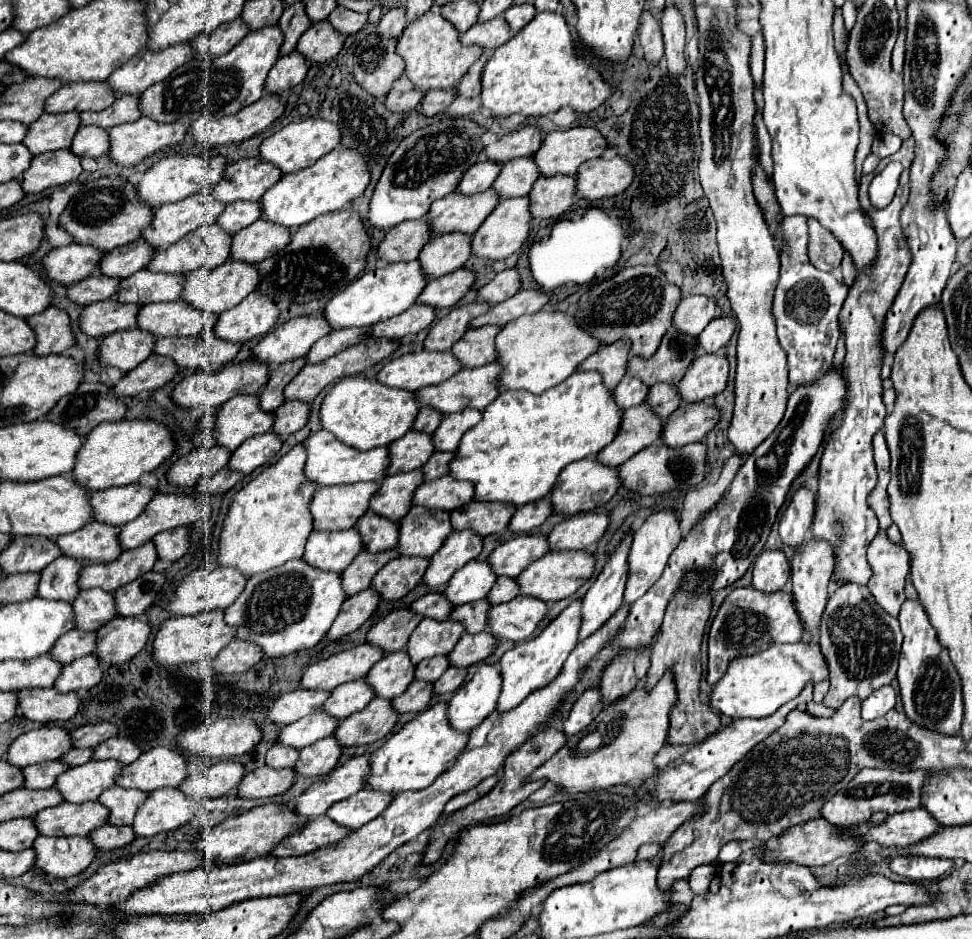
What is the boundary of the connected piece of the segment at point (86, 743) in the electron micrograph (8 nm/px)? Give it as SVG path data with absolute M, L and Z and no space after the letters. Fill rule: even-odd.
M96 723L96 725L84 725L70 731L72 747L96 747L104 739L110 739L116 735L116 727L112 723Z

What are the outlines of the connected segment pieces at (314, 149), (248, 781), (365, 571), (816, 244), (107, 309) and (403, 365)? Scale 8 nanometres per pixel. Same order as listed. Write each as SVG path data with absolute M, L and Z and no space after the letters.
M310 117L300 123L290 123L284 129L270 135L268 139L264 139L260 145L260 157L276 165L282 171L282 175L288 175L314 165L322 155L330 153L338 143L340 143L340 129L334 123L320 117Z
M260 767L242 777L242 781L238 785L238 797L246 799L246 801L268 799L268 797L280 795L286 789L290 789L292 781L294 781L292 769Z
M390 549L386 553L376 553L372 555L370 551L360 551L354 561L340 573L342 579L342 589L348 597L356 595L358 591L368 589L372 577L376 575L378 569L382 569L390 559L394 559L398 553L396 549Z
M808 219L808 259L820 271L832 271L840 265L844 249L834 233L820 227L820 221Z
M114 299L86 305L80 313L80 331L88 337L104 337L116 331L136 327L136 313L140 307L122 305Z
M420 351L402 355L398 359L388 361L376 375L376 381L388 387L404 389L404 391L416 391L420 387L442 383L456 371L460 371L458 359L450 353L438 353L438 351Z

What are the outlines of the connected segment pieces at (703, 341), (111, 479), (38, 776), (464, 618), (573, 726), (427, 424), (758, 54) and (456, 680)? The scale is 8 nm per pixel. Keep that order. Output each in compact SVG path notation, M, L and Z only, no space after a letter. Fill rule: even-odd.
M718 317L708 323L708 327L696 335L698 353L718 353L730 341L736 325L730 317Z
M116 421L116 423L102 423L94 427L78 455L76 463L72 467L72 479L86 487L88 491L100 491L100 489L110 489L110 487L122 487L136 483L142 473L150 473L156 469L166 457L170 457L174 451L174 441L170 431L154 421Z
M46 761L40 765L24 767L24 785L26 789L50 789L60 773L64 773L68 767L60 761Z
M480 599L480 601L472 601L472 603L466 603L466 605L458 605L452 609L450 613L450 619L456 621L456 623L462 623L466 633L474 635L474 633L480 633L480 631L486 631L486 611L488 611L490 603Z
M588 687L572 705L568 719L562 725L562 731L566 733L566 737L580 733L584 727L588 727L588 723L592 723L592 719L596 719L596 715L602 711L604 703L602 703L602 695L598 687Z
M420 407L420 411L418 411L418 415L416 415L416 421L414 421L414 427L412 427L412 429L430 435L430 433L438 427L440 419L442 419L442 417L438 415L438 411L432 411L432 407Z
M760 33L752 39L752 51L750 51L750 71L754 77L756 87L762 87L762 71L764 71L764 41L760 39Z
M448 669L448 671L444 671L444 675L440 679L436 679L436 683L432 683L432 689L434 689L436 695L452 693L460 687L464 677L466 677L464 669Z

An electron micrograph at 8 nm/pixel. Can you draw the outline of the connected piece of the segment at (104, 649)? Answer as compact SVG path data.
M118 617L96 633L96 657L102 665L122 665L146 647L150 625L142 617Z

